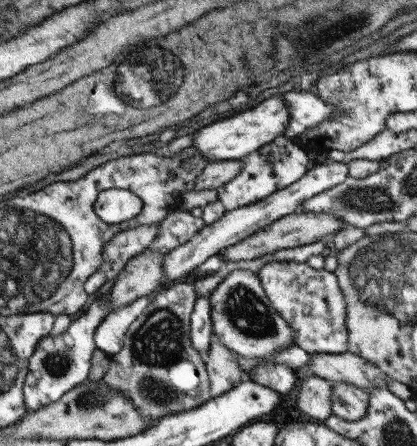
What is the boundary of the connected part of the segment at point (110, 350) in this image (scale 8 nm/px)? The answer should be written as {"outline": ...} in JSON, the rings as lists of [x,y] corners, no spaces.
{"outline":[[[151,295],[132,301],[130,305],[111,310],[102,318],[100,325],[94,329],[95,349],[103,351],[109,357],[115,354],[123,345],[124,335],[128,327],[138,318],[150,303]]]}

